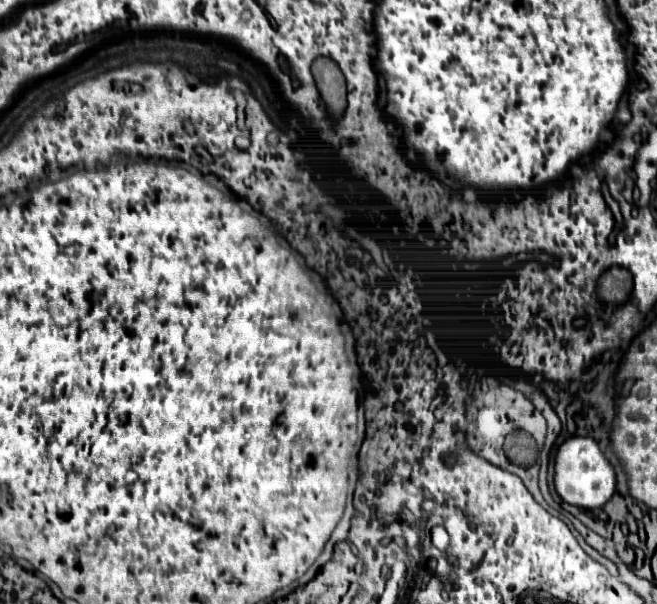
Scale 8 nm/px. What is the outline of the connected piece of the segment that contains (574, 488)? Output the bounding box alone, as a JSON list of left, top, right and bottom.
[554,437,616,509]

